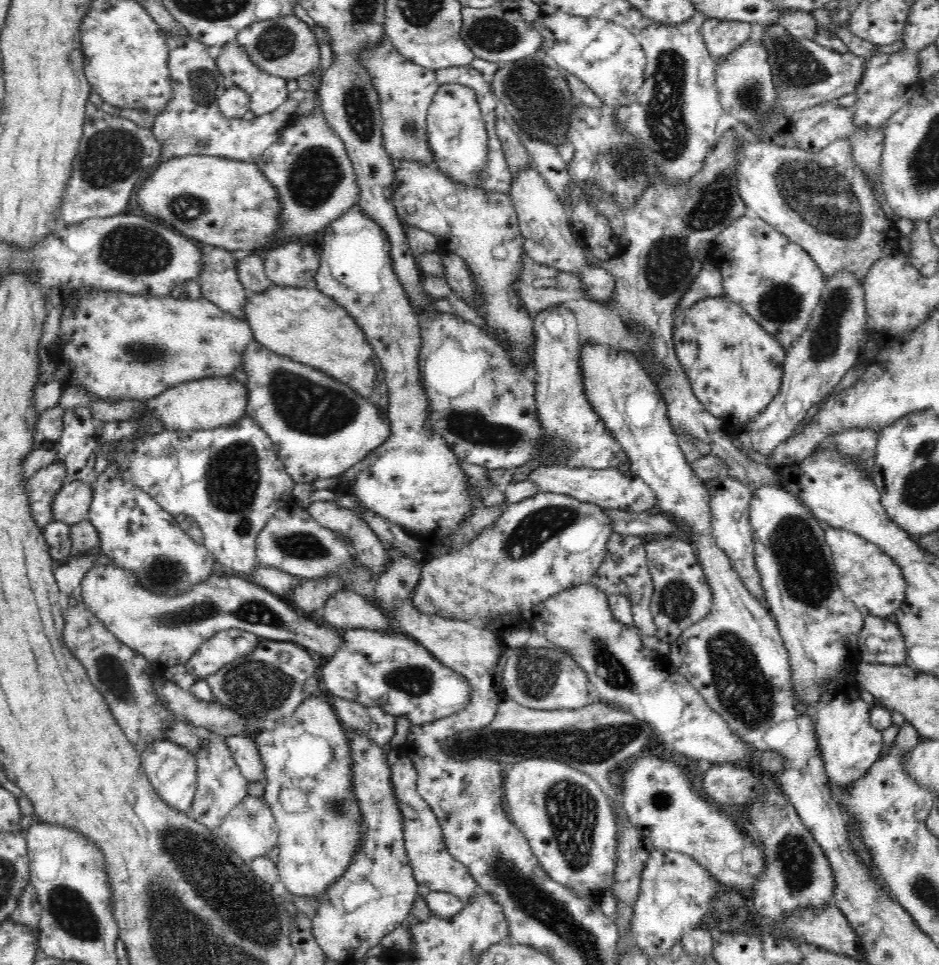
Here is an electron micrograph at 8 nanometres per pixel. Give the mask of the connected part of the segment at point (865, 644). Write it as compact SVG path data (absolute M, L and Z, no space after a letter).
M864 616L860 630L859 659L870 664L902 666L906 662L906 643L898 623L878 616Z

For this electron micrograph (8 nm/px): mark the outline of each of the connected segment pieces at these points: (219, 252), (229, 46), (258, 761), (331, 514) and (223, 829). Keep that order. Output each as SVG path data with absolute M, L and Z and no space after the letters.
M202 244L201 247L200 251L204 253L203 269L197 279L201 296L210 299L224 312L236 318L245 318L243 304L249 295L236 270L237 254L211 244Z
M232 40L222 46L222 50L216 61L222 74L226 76L228 84L232 84L244 91L249 98L249 108L255 114L255 117L275 112L283 102L289 97L287 79L272 76L270 72L262 71L254 64L248 53L244 51L238 40Z
M238 735L226 737L225 743L228 745L232 758L240 767L242 774L248 782L262 781L266 784L263 762L252 736Z
M334 501L312 502L307 511L324 528L349 538L358 561L372 574L380 574L386 568L390 558L387 545L364 522L363 516Z
M249 796L238 806L232 808L231 812L222 820L220 827L216 829L218 838L226 843L234 852L247 862L266 856L278 842L279 826L276 824L274 813L263 798Z

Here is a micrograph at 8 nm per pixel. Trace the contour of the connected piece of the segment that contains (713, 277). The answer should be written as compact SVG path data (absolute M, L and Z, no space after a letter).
M704 262L688 292L679 300L677 308L680 311L686 310L699 300L718 295L726 295L721 270L711 262Z

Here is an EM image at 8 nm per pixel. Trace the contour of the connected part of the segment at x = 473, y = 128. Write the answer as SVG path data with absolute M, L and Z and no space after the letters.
M461 84L439 86L427 115L427 135L437 168L450 180L476 187L476 176L488 162L489 136L475 92Z

